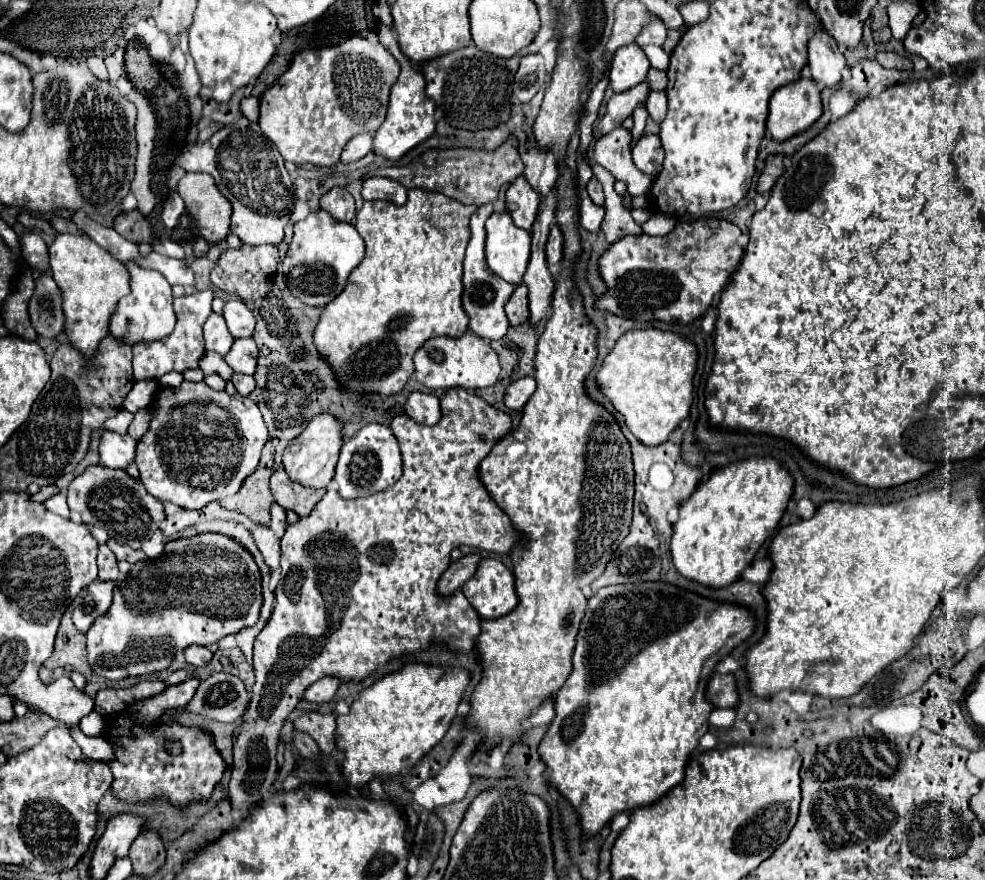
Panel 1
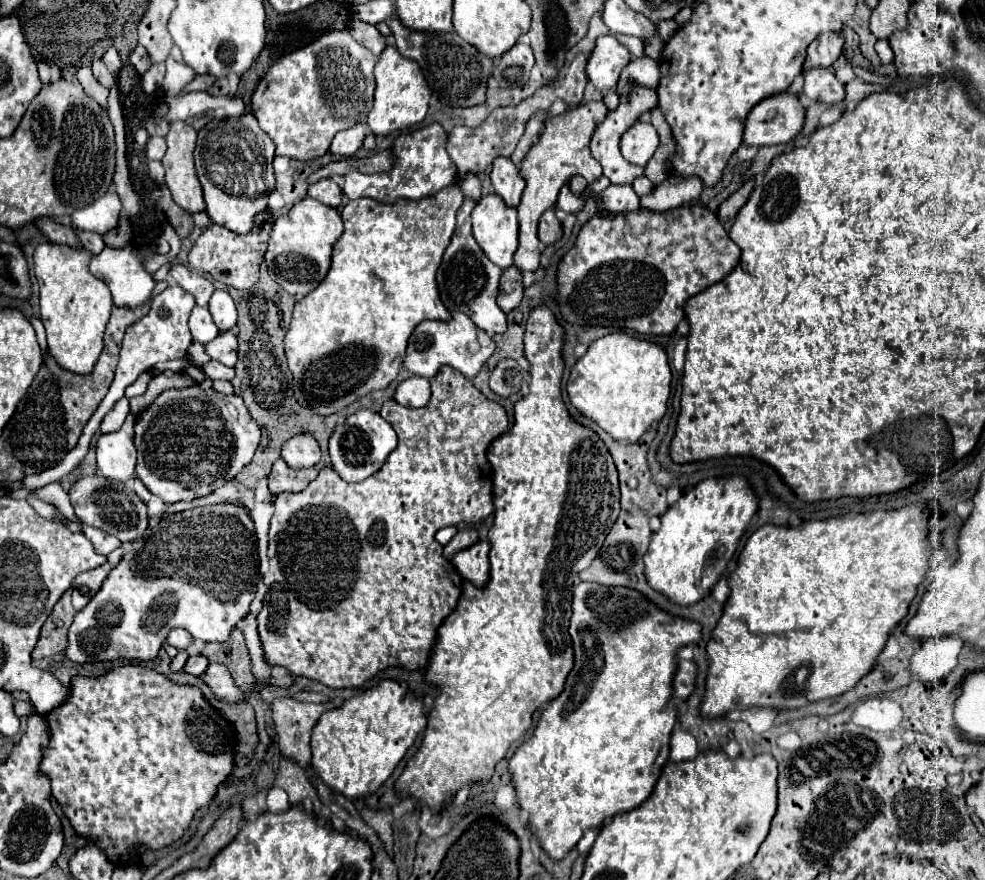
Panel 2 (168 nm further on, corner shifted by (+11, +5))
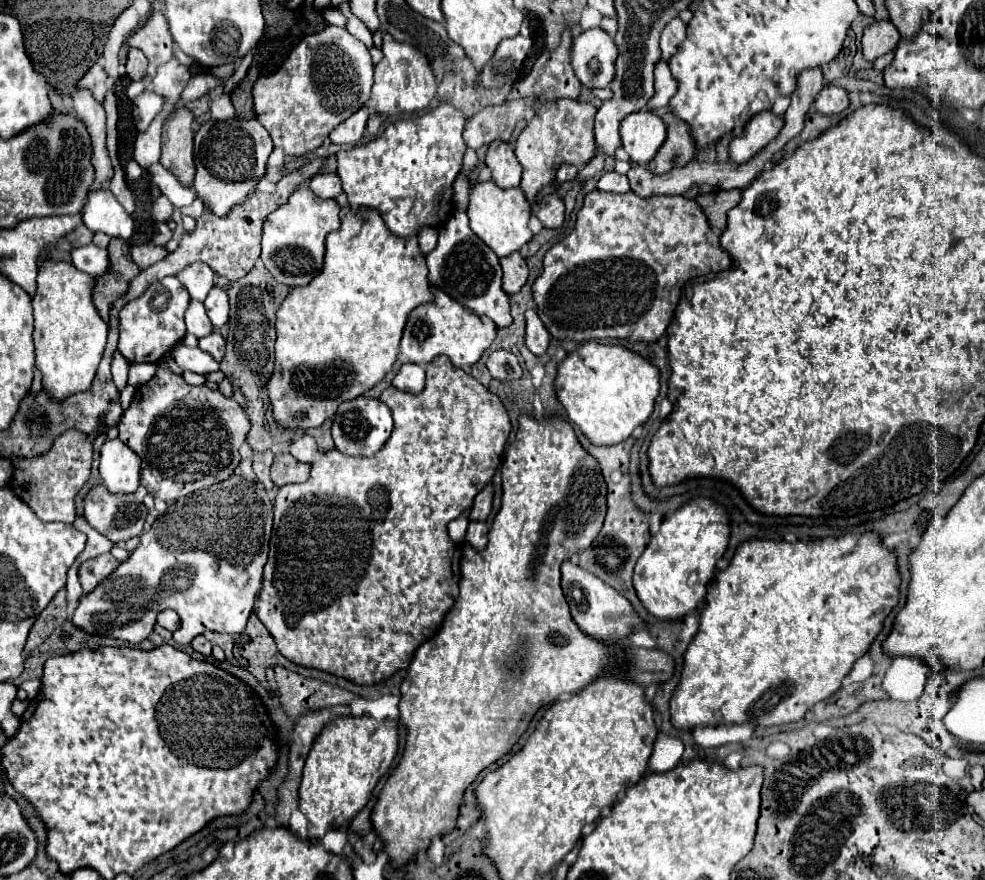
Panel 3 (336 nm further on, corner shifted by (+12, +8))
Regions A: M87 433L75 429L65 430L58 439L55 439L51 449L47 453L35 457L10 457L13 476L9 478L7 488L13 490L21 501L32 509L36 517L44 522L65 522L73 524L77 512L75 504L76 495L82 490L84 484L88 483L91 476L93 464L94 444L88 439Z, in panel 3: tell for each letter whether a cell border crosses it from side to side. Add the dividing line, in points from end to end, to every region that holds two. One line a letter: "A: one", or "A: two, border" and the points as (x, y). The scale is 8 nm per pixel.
A: one

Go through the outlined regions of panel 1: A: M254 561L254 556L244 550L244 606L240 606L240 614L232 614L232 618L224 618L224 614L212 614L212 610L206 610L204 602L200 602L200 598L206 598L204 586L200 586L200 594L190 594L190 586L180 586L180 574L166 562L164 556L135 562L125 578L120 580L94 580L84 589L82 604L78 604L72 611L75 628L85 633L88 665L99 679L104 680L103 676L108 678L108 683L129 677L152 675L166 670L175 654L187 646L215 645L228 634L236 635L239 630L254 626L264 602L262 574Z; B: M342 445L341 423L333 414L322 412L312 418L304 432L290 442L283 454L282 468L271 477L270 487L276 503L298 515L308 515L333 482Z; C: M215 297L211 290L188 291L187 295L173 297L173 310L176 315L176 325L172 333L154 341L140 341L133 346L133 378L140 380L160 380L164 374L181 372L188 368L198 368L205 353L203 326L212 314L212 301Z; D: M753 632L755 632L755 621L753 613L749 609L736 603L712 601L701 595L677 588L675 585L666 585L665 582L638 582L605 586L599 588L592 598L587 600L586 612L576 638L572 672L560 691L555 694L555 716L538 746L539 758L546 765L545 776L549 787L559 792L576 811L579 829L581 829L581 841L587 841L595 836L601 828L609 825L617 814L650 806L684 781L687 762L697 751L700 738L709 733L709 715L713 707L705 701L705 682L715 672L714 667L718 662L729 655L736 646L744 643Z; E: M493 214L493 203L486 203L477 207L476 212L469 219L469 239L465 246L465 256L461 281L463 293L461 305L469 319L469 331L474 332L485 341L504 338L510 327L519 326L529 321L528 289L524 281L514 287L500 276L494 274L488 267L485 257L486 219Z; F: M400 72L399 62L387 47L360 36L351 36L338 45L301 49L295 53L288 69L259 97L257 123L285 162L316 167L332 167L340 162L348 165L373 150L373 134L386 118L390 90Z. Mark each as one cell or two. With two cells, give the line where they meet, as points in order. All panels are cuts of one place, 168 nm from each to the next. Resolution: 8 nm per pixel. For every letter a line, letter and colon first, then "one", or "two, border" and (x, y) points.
A: two, border (115, 581), (112, 588), (110, 605), (89, 626), (86, 632)
B: two, border (282, 467), (293, 481), (310, 487), (326, 488)
C: one
D: one
E: two, border (515, 287), (504, 305), (504, 312), (510, 326)
F: two, border (372, 134), (369, 132), (357, 133), (341, 149), (341, 161)

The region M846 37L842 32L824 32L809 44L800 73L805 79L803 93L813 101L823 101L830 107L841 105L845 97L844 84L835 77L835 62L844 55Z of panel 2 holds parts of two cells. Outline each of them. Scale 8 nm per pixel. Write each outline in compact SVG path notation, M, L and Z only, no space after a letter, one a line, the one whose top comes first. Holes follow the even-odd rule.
M824 32L809 44L803 68L833 68L844 55L846 37L842 32Z
M802 68L800 73L805 79L803 85L803 93L813 99L813 101L823 101L830 107L834 105L841 105L845 97L844 84L835 77L835 69L833 68Z

